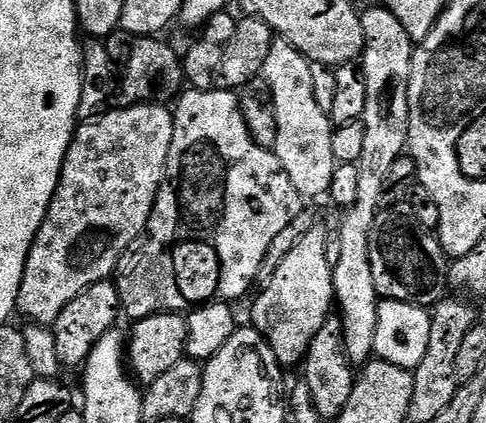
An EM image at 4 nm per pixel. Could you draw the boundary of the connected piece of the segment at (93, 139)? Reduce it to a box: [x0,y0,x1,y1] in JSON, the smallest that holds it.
[16,104,175,327]

